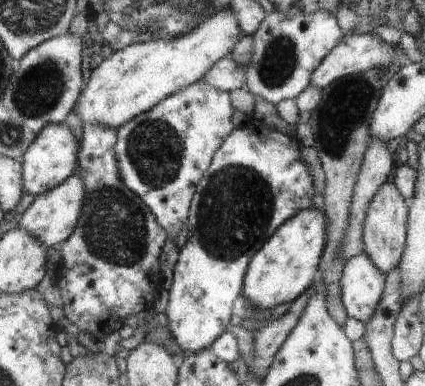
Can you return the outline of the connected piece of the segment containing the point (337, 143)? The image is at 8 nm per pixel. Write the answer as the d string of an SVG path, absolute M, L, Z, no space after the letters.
M373 69L359 75L348 75L334 80L323 88L319 105L312 111L312 117L310 117L310 125L315 138L313 147L318 152L326 180L323 196L327 217L327 247L320 261L318 276L324 279L324 285L326 285L328 313L335 318L338 325L344 325L348 319L340 283L347 260L340 255L340 245L348 233L356 180L359 172L362 171L362 163L370 147L371 121L383 90L380 85L383 74L384 70Z

